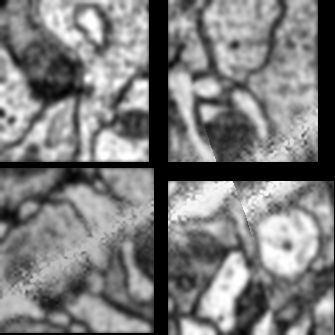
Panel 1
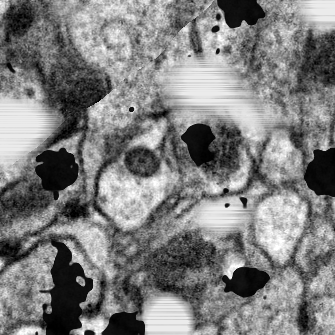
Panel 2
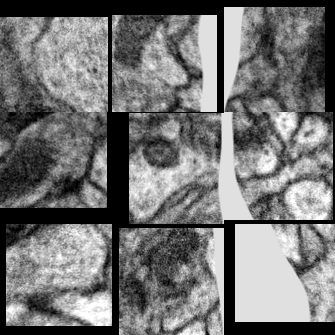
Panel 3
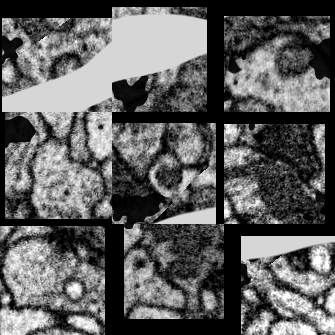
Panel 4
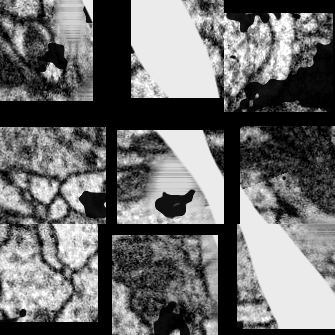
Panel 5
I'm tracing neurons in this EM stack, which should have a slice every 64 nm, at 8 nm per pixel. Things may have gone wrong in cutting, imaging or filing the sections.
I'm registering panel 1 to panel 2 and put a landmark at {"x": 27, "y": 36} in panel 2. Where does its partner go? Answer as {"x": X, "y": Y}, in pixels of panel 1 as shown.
{"x": 0, "y": 20}

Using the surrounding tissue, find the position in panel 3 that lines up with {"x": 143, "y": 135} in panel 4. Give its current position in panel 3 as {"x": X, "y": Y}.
{"x": 286, "y": 21}

